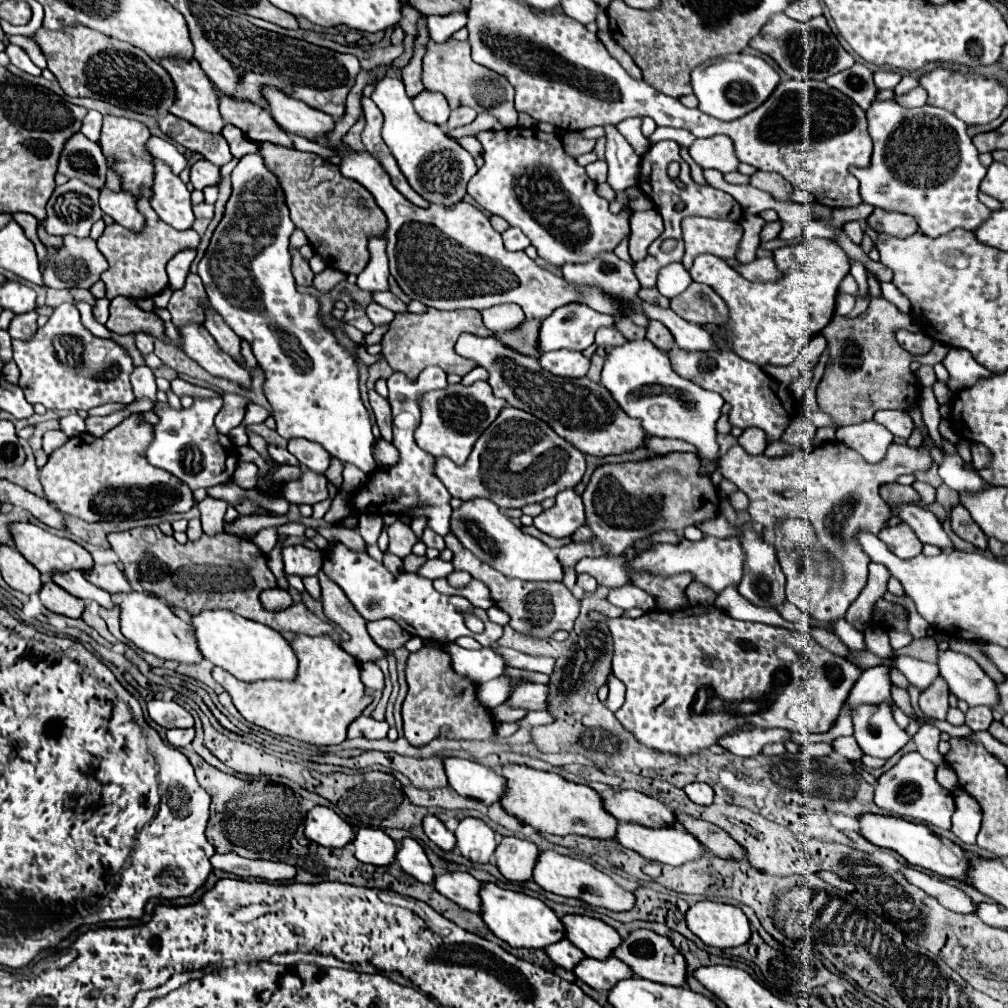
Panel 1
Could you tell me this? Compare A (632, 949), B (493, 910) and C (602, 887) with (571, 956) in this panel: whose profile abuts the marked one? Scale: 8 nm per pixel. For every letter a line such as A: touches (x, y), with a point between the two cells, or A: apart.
A: apart
B: touches (554, 943)
C: apart

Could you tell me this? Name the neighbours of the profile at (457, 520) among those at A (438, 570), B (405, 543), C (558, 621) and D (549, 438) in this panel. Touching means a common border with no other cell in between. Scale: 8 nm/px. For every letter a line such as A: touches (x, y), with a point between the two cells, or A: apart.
A: apart
B: apart
C: touches (497, 569)
D: touches (486, 499)

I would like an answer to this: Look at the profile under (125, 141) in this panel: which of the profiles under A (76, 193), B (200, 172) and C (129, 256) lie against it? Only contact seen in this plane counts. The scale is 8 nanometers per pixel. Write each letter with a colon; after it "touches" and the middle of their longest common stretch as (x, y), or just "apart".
A: apart
B: apart
C: touches (142, 195)

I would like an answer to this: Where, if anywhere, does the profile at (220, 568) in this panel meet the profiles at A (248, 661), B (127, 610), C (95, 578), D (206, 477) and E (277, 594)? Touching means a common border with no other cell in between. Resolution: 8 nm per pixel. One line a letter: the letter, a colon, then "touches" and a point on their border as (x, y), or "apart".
A: touches (238, 615)
B: touches (158, 597)
C: touches (126, 577)
D: apart
E: touches (269, 609)

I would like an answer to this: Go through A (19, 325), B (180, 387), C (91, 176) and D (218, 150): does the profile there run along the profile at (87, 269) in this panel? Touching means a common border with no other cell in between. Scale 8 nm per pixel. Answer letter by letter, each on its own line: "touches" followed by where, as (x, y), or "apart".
A: apart
B: apart
C: apart
D: apart

